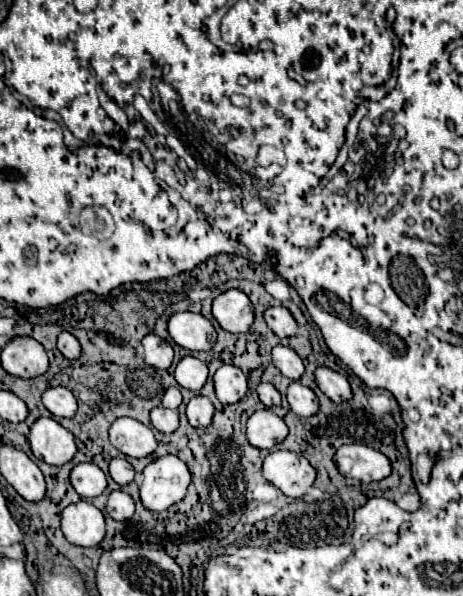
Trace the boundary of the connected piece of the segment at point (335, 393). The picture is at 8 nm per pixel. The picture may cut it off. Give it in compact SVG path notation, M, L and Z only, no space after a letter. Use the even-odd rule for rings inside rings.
M316 368L314 370L314 380L318 384L318 388L332 400L332 402L344 402L344 400L350 400L352 398L352 390L350 390L350 384L348 380L330 370L330 368Z

